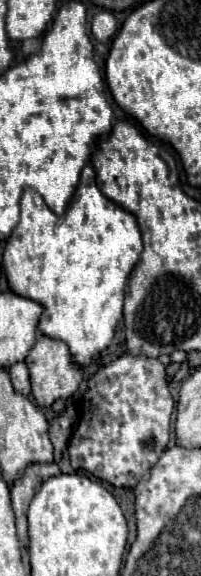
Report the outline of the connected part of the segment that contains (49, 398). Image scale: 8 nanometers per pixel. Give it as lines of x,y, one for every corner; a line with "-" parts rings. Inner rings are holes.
39,334
25,362
31,372
31,394
41,408
51,406
57,398
69,398
73,392
77,392
79,384
83,382
83,368
73,360
67,344
61,340
53,340
45,334

